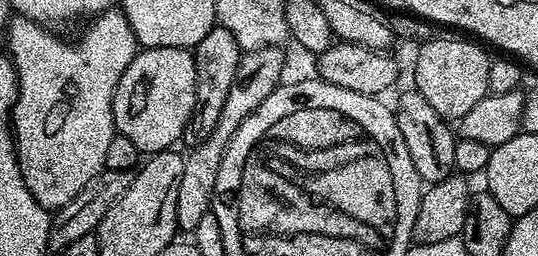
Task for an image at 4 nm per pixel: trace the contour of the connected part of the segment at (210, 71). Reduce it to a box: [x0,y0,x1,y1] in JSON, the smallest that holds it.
[181,26,244,150]

